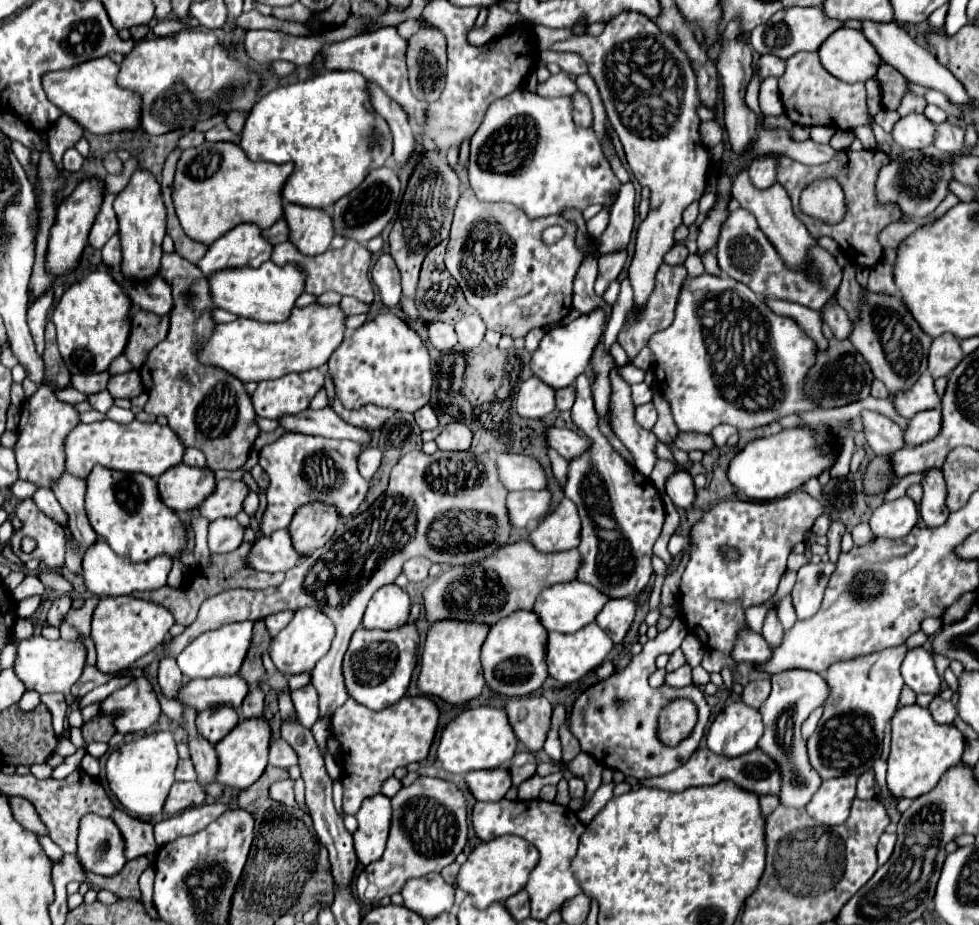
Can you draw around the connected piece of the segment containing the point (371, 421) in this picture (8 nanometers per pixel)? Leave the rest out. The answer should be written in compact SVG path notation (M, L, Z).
M334 400L330 402L330 408L346 422L350 422L352 426L358 426L358 428L364 428L364 430L376 430L378 426L382 426L390 416L392 412L388 412L386 408L376 408L372 404L366 404L364 408L358 408L358 410L348 410L340 404L340 400Z

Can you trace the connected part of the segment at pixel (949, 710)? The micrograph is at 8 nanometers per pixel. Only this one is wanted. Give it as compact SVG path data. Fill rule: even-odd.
M936 696L930 706L928 706L930 714L934 716L934 720L938 724L952 724L954 718L956 718L956 706L952 702L946 702L946 700L940 700L940 696Z

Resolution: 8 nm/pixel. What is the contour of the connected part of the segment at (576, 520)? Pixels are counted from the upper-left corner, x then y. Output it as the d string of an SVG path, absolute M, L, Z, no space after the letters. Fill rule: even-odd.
M564 498L558 508L530 532L530 542L540 552L576 548L580 544L580 516L576 504Z

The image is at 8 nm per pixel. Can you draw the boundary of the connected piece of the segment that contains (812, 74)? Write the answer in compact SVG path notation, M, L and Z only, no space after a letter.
M798 52L786 60L786 72L780 76L780 98L784 104L784 114L802 126L838 126L842 130L852 130L866 124L866 90L862 82L846 84L834 78L820 64L816 52Z

